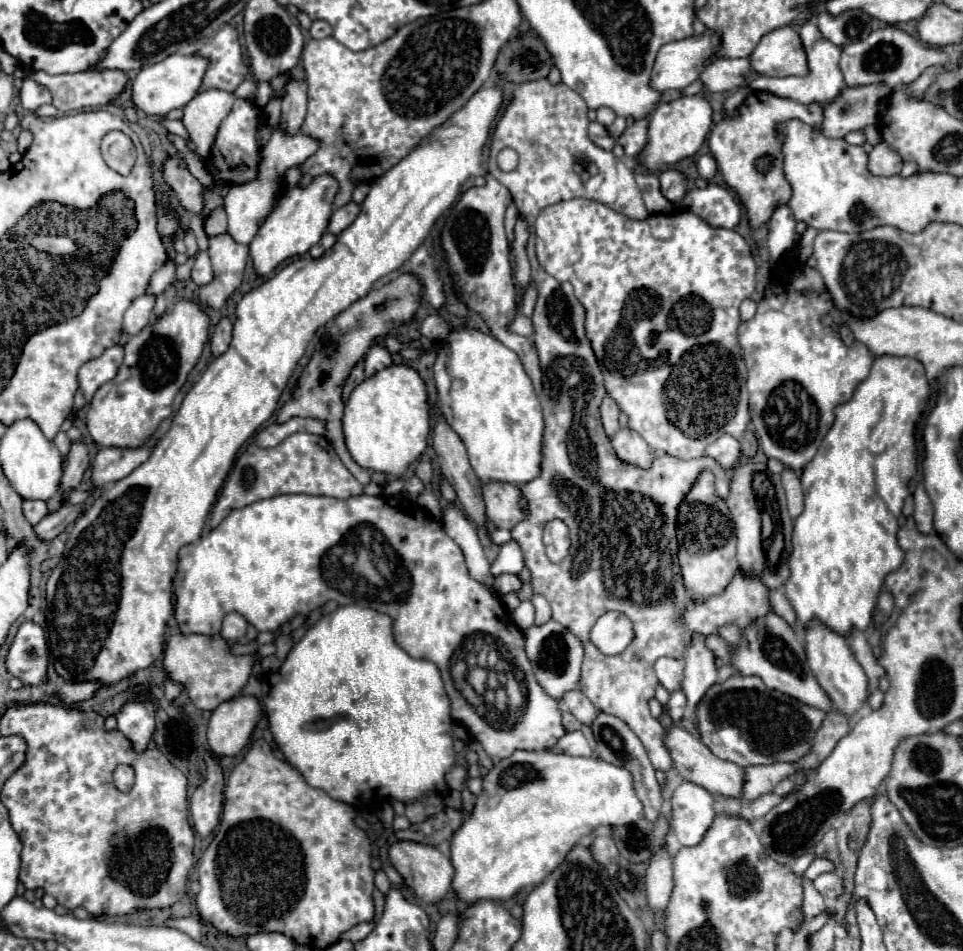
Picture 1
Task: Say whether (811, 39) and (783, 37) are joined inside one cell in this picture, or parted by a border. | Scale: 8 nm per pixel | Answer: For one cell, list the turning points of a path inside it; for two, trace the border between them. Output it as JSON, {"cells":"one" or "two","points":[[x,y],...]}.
{"cells":"two","points":[[754,75],[789,77],[808,74],[807,55],[797,29]]}

